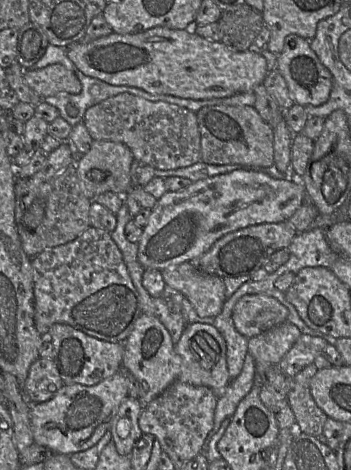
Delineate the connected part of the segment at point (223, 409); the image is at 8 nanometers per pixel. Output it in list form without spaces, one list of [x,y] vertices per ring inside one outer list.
[[[248,353],[240,375],[231,380],[227,388],[218,397],[213,428],[205,442],[205,451],[208,442],[219,430],[222,422],[225,419],[231,419],[239,402],[251,391],[253,386],[255,386],[255,362]]]

